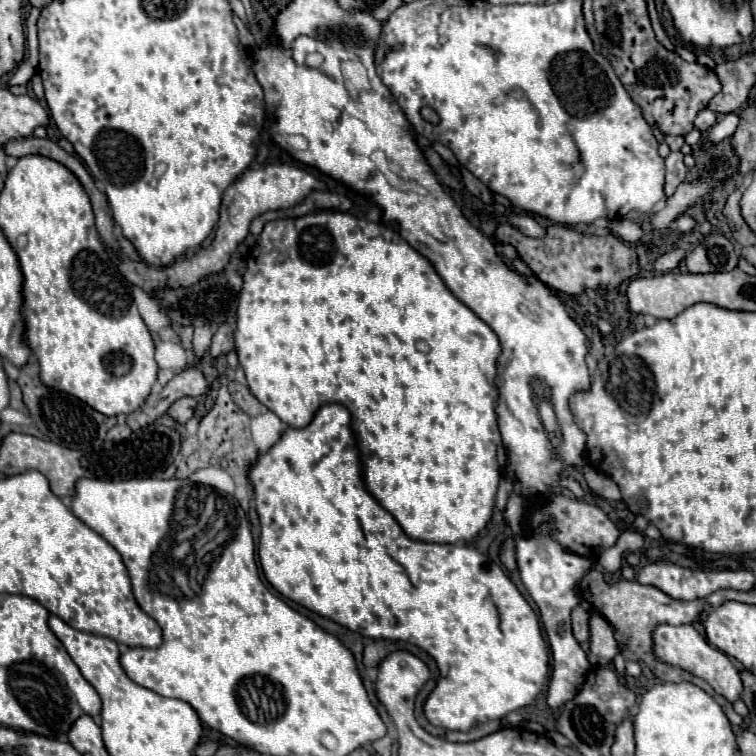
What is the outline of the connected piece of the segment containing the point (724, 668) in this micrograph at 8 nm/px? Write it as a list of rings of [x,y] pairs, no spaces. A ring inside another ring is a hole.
[[[660,624],[654,630],[654,652],[658,654],[658,660],[680,666],[684,670],[690,670],[692,674],[704,678],[720,696],[724,696],[728,702],[736,702],[742,694],[742,680],[738,668],[732,664],[732,660],[710,646],[702,634],[696,632],[694,626],[670,626],[670,624]]]

